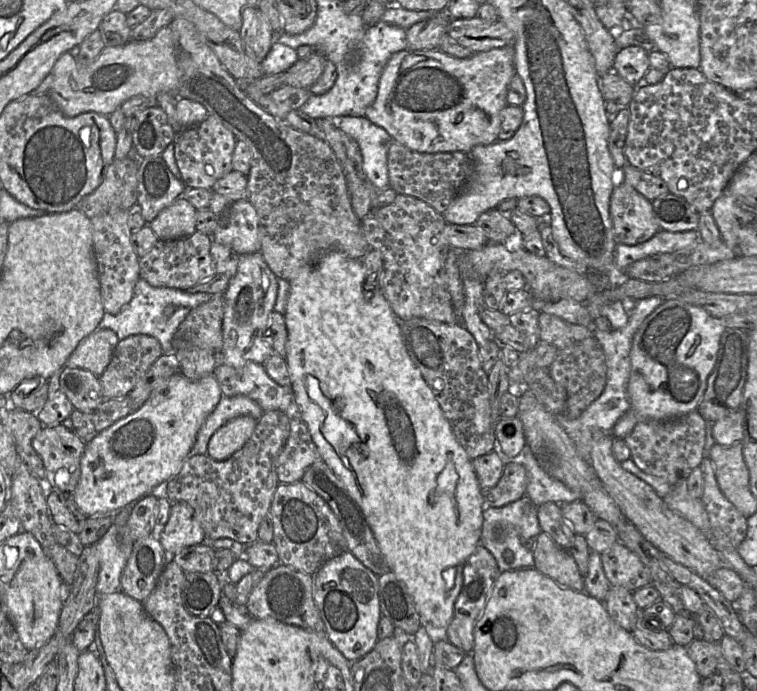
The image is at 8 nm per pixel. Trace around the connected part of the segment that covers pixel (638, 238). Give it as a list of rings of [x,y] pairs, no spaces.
[[[620,180],[611,195],[610,216],[617,243],[641,244],[661,231],[651,201]]]

